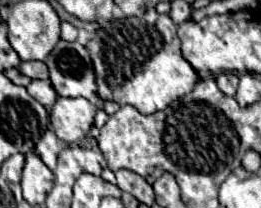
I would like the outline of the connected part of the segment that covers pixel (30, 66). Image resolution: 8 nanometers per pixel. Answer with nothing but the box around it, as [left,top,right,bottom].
[20,61,48,79]

